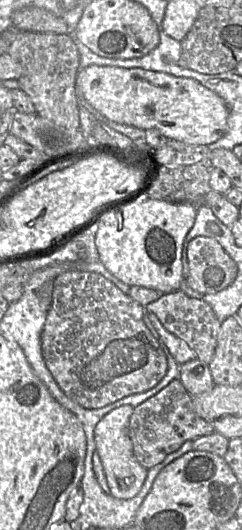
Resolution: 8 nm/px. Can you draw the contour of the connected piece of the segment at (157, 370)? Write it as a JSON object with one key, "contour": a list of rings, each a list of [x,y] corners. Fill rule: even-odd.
{"contour":[[[69,270],[54,279],[52,301],[41,334],[45,364],[67,397],[85,409],[99,409],[152,389],[165,376],[168,362],[144,306],[94,272]]]}

